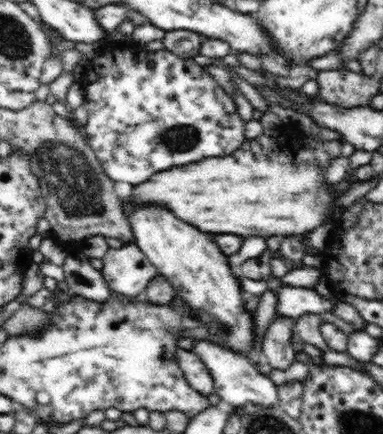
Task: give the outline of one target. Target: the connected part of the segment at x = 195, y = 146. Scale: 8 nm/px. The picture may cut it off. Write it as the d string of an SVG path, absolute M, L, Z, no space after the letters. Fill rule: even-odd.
M105 40L104 46L92 62L81 82L85 109L88 111L87 142L109 178L115 182L137 185L149 180L156 172L182 167L193 161L212 156L227 156L237 150L246 139L244 121L237 113L237 104L213 76L195 63L168 50L113 56L116 43Z

